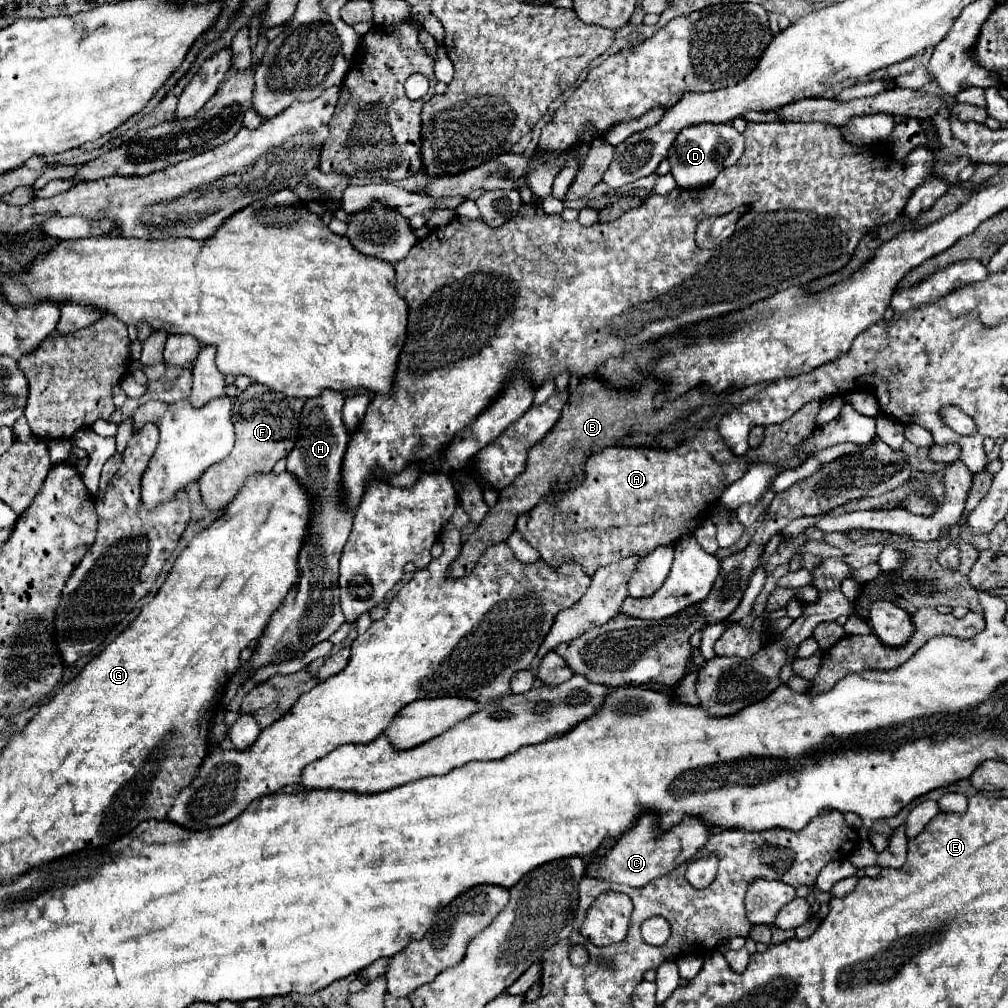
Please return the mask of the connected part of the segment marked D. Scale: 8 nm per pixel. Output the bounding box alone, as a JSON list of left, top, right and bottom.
[668,123,744,189]

